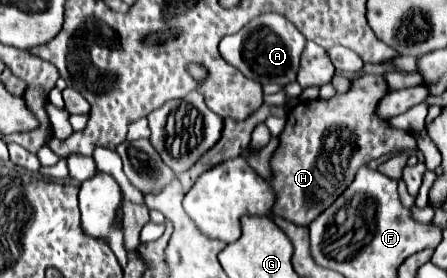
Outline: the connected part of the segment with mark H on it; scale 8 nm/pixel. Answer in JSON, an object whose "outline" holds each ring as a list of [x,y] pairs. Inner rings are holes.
{"outline":[[[362,74],[352,82],[348,94],[336,94],[330,100],[298,102],[286,118],[286,128],[280,134],[280,146],[272,156],[272,180],[276,190],[276,206],[272,214],[282,216],[298,226],[308,226],[326,206],[340,196],[356,176],[356,170],[392,152],[418,150],[416,138],[408,130],[392,128],[376,114],[380,98],[390,92],[384,76]],[[342,142],[344,158],[342,162]]]}

